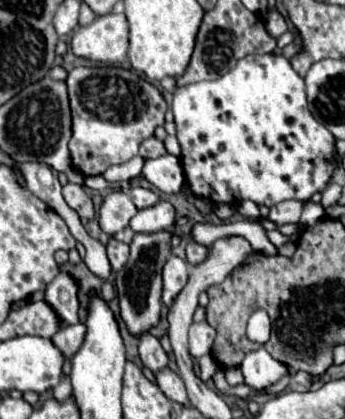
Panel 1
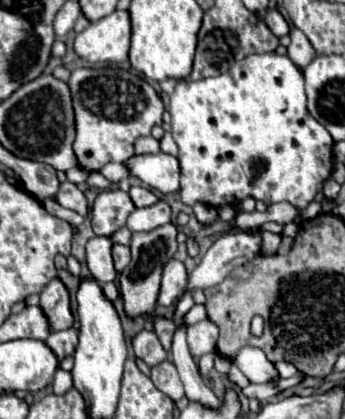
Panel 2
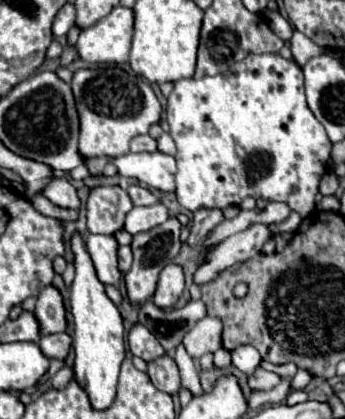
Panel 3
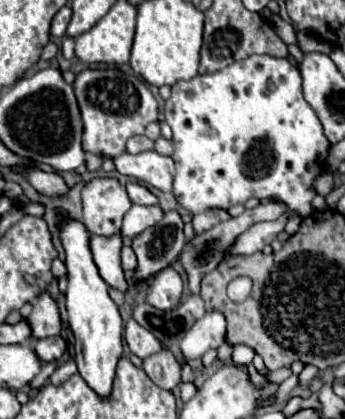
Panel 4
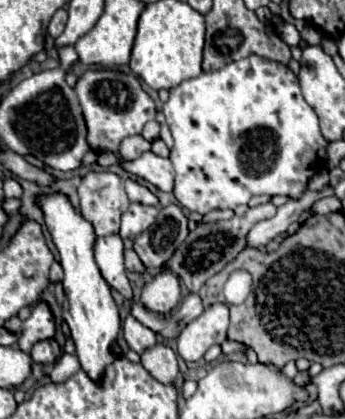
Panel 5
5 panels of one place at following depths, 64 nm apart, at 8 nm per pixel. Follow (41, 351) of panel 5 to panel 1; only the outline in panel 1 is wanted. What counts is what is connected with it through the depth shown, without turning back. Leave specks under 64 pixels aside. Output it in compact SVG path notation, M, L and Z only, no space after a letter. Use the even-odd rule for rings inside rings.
M74 324L74 326L60 328L60 332L56 332L56 336L52 336L50 340L64 354L64 358L72 358L84 340L84 334L86 334L84 324Z

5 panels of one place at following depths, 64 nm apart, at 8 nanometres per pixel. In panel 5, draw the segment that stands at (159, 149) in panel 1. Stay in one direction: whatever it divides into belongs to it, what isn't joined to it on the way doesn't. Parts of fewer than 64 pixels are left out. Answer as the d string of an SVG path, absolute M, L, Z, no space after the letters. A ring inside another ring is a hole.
M128 136L120 142L118 148L118 158L120 160L136 160L140 154L150 150L150 142L144 140L142 136Z

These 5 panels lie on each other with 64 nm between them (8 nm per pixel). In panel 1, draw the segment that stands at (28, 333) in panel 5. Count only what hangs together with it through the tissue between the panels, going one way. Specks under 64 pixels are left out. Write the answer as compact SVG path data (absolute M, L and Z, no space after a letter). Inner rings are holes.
M58 274L52 284L44 290L44 300L56 308L56 316L60 316L60 326L66 328L78 322L78 286L68 274Z

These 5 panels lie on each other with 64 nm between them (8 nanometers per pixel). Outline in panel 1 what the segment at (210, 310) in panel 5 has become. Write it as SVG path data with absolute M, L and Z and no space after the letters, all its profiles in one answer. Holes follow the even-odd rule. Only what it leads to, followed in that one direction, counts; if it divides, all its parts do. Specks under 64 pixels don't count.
M194 322L190 326L190 354L198 360L212 350L216 330L208 322Z

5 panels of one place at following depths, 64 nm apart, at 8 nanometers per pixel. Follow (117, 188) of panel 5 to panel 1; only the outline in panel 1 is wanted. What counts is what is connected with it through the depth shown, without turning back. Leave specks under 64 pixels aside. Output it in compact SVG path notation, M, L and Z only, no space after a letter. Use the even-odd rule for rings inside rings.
M114 190L108 196L104 196L104 200L98 208L100 230L106 234L116 234L128 226L130 218L136 212L138 212L138 208L130 200L130 196L124 194L122 190Z

